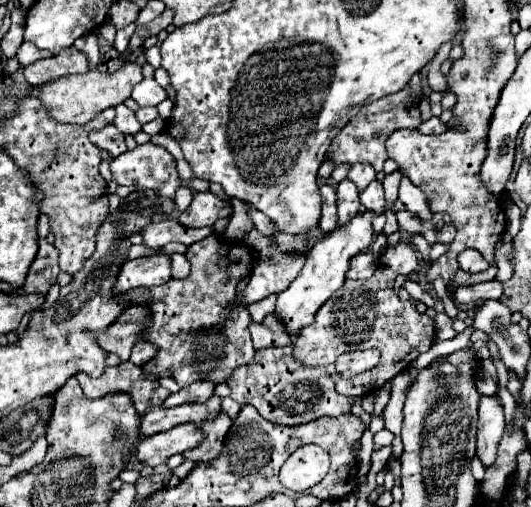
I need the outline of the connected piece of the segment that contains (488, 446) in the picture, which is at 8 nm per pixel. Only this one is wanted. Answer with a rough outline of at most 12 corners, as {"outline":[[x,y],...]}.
{"outline":[[481,396],[477,456],[483,466],[495,462],[505,430],[497,396]]}

